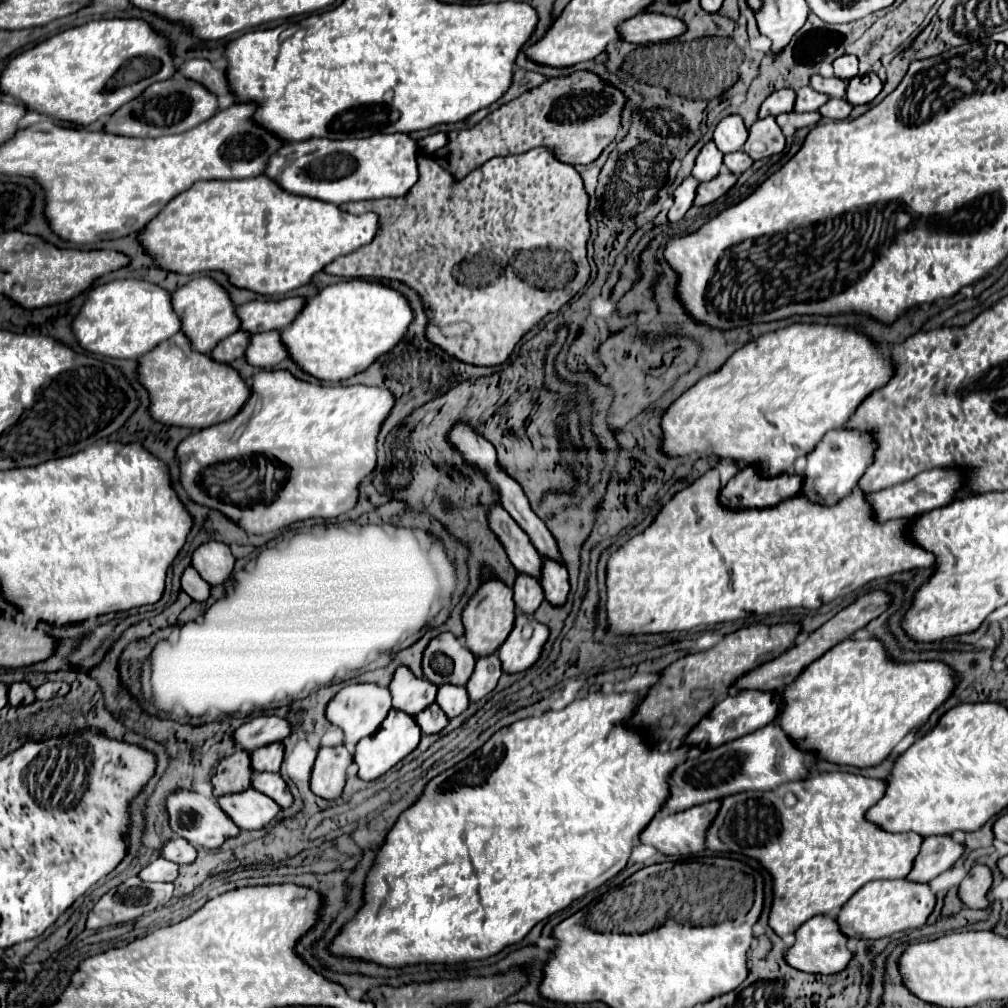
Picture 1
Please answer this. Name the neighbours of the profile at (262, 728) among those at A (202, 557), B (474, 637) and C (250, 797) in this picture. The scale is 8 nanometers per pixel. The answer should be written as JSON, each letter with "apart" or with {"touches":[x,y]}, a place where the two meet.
{"A":"apart","B":"apart","C":"apart"}

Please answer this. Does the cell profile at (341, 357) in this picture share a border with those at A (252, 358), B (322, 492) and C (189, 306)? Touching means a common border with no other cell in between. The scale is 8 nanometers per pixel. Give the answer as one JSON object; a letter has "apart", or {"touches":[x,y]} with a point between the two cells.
{"A":{"touches":[283,344]},"B":{"touches":[331,383]},"C":"apart"}

